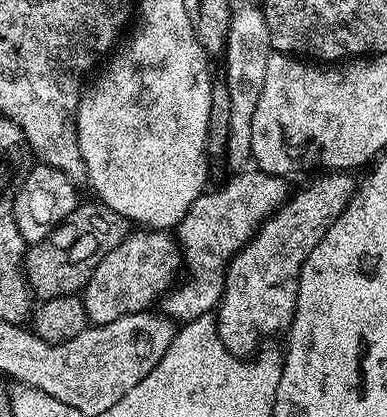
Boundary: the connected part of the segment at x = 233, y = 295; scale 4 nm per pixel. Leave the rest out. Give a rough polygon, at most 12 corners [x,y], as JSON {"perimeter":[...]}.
{"perimeter":[[326,171],[230,260],[218,334],[233,357],[285,334],[312,247],[354,198]]}

